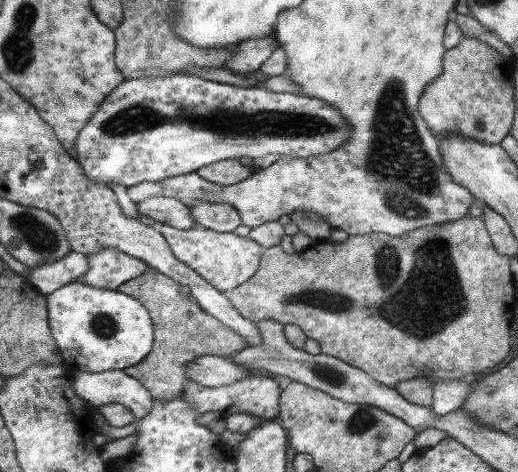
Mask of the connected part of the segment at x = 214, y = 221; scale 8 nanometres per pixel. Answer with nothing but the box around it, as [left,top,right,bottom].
[188,201,243,233]

